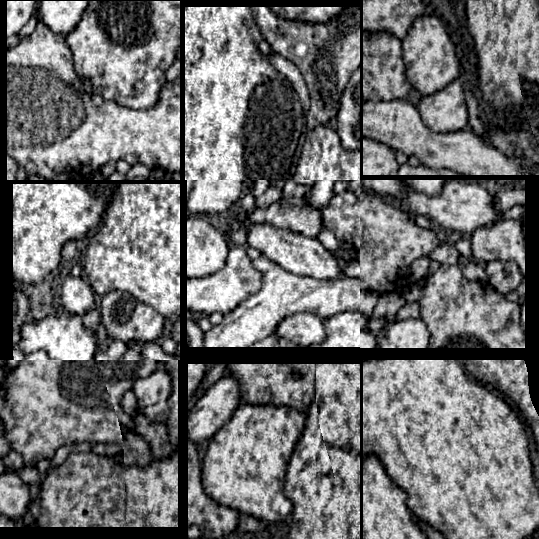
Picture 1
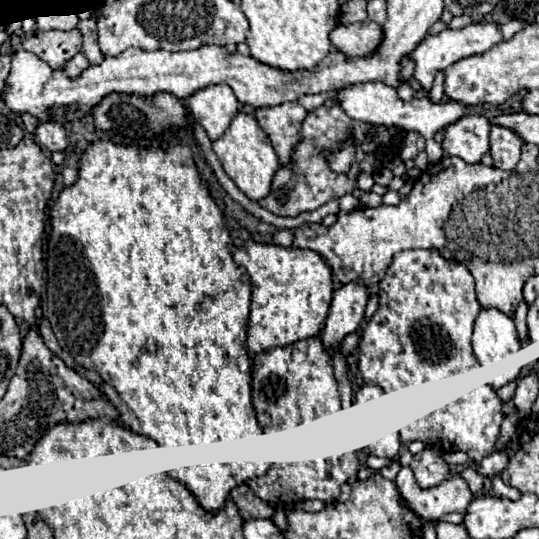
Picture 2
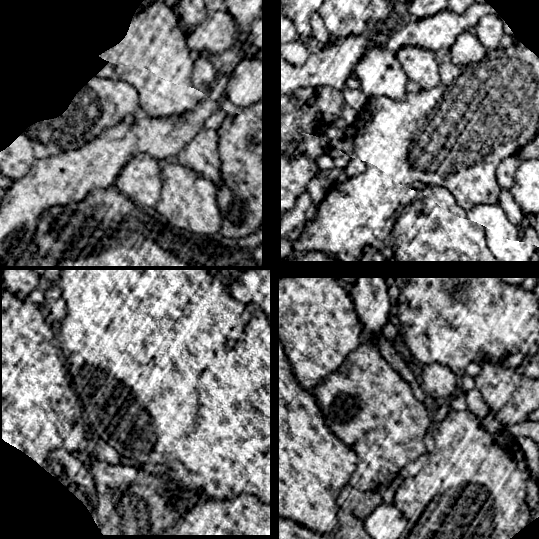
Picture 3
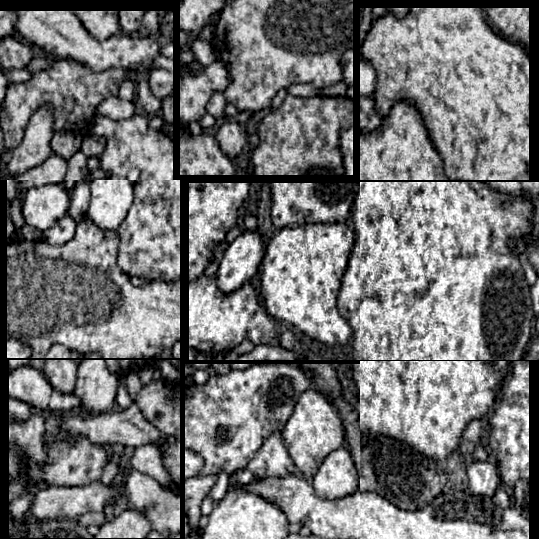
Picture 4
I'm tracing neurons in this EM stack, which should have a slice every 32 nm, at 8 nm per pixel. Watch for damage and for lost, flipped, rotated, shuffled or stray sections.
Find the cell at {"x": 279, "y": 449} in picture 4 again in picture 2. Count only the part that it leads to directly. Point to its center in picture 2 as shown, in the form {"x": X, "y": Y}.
{"x": 281, "y": 123}

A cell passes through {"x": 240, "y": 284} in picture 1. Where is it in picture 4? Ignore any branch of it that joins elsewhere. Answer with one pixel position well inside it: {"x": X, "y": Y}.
{"x": 57, "y": 503}

